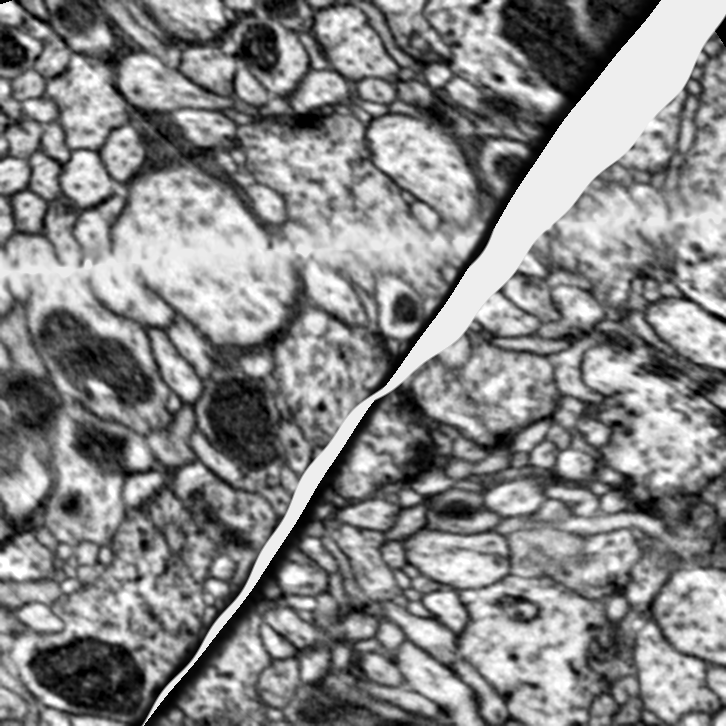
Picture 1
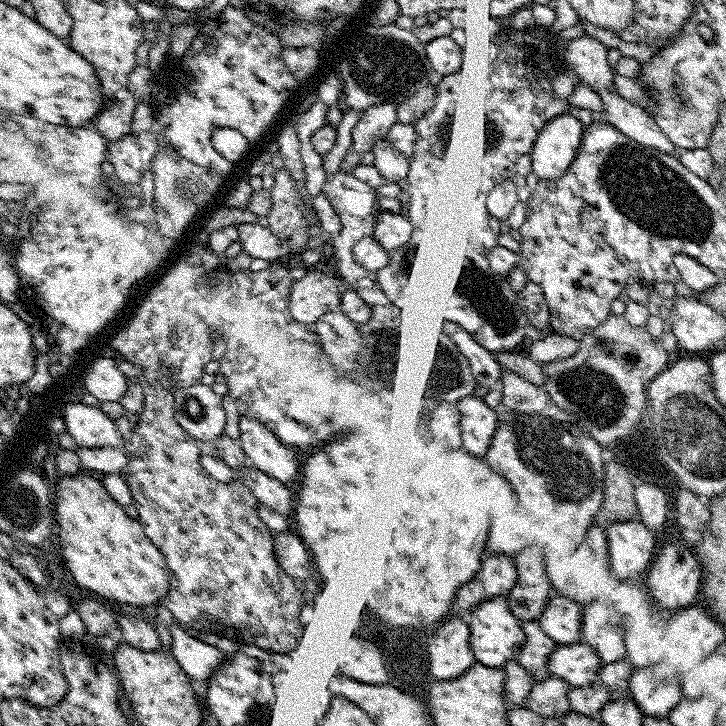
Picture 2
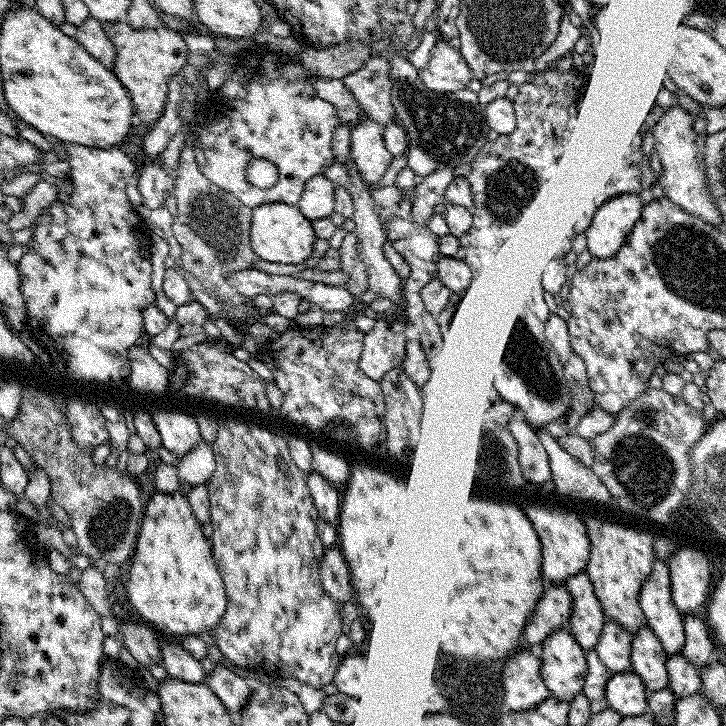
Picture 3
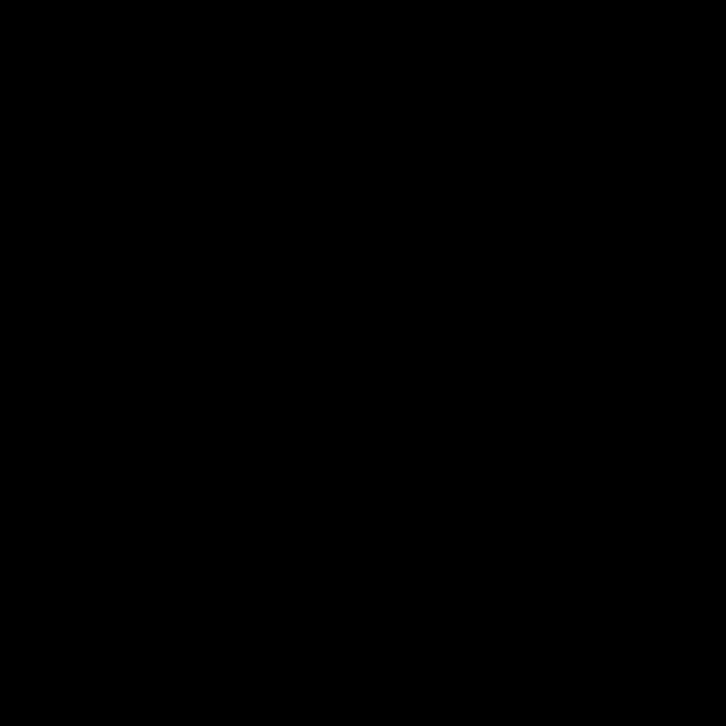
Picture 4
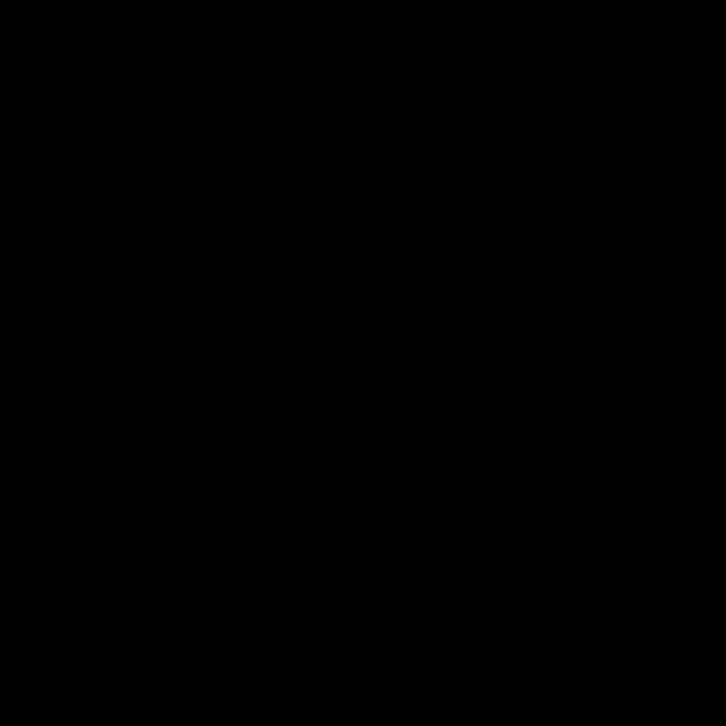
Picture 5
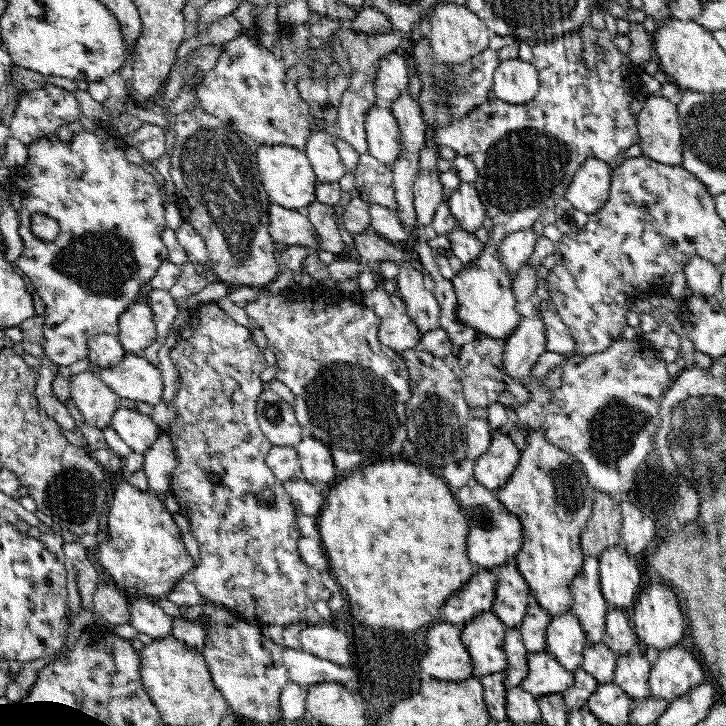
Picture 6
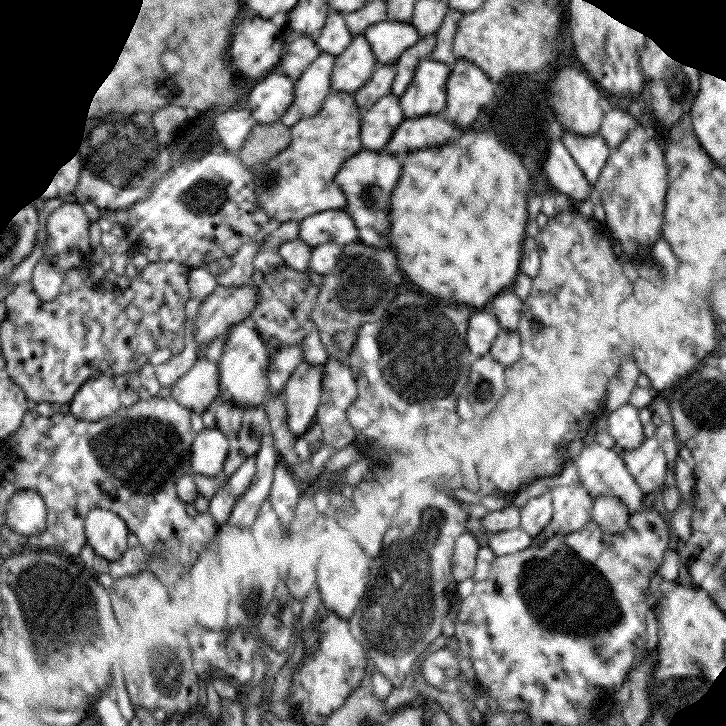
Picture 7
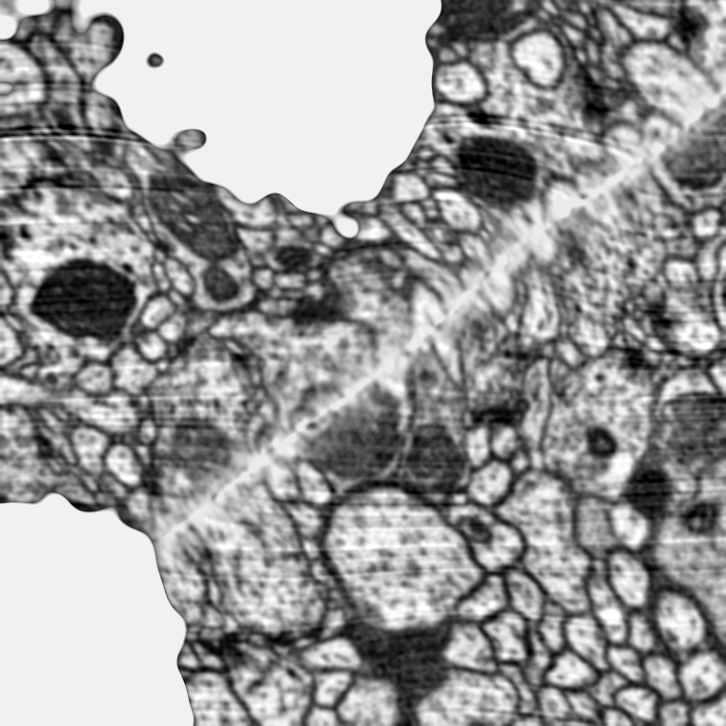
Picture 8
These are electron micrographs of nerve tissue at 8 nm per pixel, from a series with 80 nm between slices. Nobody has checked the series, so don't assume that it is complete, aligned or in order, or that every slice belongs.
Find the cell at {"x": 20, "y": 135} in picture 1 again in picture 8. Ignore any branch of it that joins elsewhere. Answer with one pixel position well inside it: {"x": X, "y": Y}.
{"x": 552, "y": 705}

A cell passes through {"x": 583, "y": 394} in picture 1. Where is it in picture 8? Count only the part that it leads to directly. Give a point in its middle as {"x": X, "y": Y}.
{"x": 134, "y": 375}

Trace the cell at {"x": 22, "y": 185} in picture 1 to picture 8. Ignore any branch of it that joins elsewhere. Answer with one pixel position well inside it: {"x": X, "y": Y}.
{"x": 571, "y": 671}

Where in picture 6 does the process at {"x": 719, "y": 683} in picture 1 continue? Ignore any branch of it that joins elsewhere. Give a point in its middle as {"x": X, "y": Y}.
{"x": 122, "y": 5}

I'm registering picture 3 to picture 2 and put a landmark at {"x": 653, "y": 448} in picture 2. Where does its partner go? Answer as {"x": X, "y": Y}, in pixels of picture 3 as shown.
{"x": 702, "y": 513}

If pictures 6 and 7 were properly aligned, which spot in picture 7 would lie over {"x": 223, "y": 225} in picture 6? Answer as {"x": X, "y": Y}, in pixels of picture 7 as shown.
{"x": 426, "y": 560}

